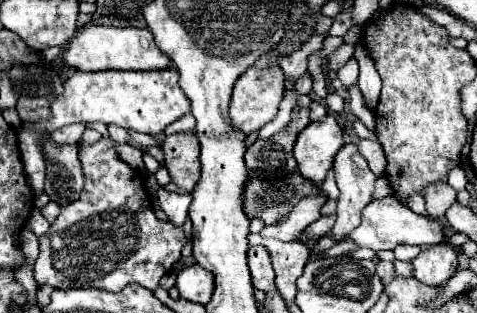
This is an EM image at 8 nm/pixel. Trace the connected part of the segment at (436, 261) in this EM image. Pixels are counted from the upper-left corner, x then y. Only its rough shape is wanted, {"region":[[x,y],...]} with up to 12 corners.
{"region":[[430,245],[412,259],[414,277],[444,285],[458,267],[450,245]]}

